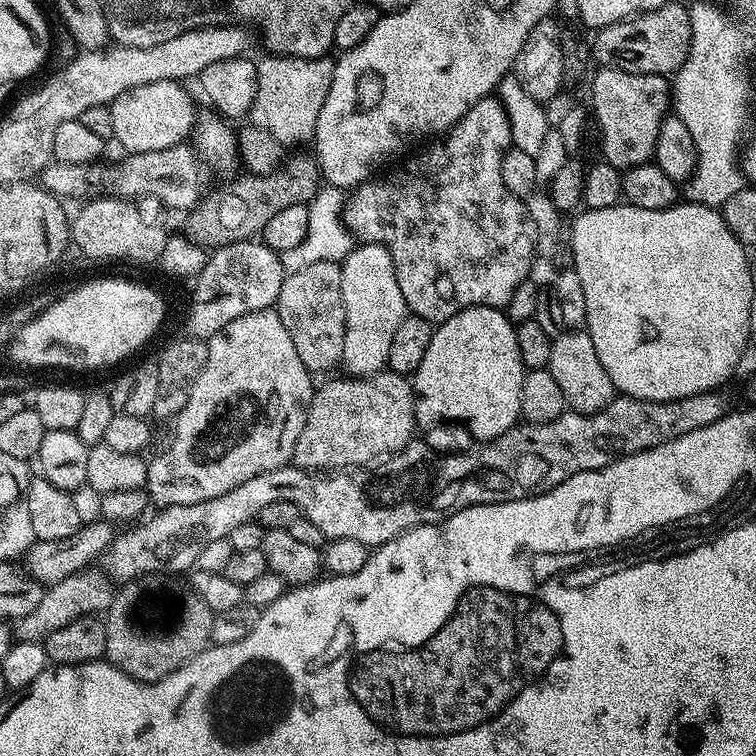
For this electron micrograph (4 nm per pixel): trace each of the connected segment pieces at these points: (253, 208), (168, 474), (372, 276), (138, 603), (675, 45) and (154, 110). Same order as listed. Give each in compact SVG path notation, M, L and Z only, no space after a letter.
M289 155L284 163L270 174L261 176L240 174L237 180L214 189L212 193L209 191L187 215L184 234L196 245L209 250L225 248L234 242L259 237L263 233L266 222L270 222L274 214L279 214L290 206L308 204L321 187L320 166L315 155Z
M263 308L242 318L234 318L230 326L218 330L208 340L208 361L198 374L190 390L190 402L182 406L178 417L178 438L170 450L148 460L146 491L156 506L190 506L194 502L206 502L242 486L266 470L278 470L291 461L298 434L306 422L308 404L314 391L313 373L302 366L298 350L290 338L282 318L272 308Z
M357 243L352 253L340 264L342 274L342 302L346 306L346 343L342 346L342 368L352 378L372 376L388 368L390 358L390 341L398 326L402 326L404 317L409 315L406 298L402 298L402 289L398 286L398 278L394 274L394 258L390 258L390 250L381 244Z
M163 575L141 576L138 580L121 583L115 589L112 604L103 617L106 626L107 663L113 664L122 674L143 684L153 684L174 674L183 664L193 660L199 652L209 647L212 639L213 613L202 598L193 590L191 583L184 584L180 578L165 578Z
M670 2L666 6L658 6L658 10L650 10L640 16L631 16L629 20L614 22L610 26L599 29L591 37L591 42L592 59L599 67L626 70L630 74L671 77L682 66L682 62L686 62L686 54L690 54L690 14L685 5Z
M163 80L150 82L150 86L134 86L134 90L126 90L110 107L114 118L114 140L120 143L125 153L149 152L150 150L166 150L166 146L183 144L191 137L192 127L196 125L198 108L192 105L192 96L179 80Z

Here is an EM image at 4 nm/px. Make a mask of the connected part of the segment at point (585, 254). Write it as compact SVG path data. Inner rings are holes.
M621 202L606 210L593 208L581 211L576 221L571 221L573 240L572 268L582 282L582 291L586 293L586 331L590 342L594 342L594 350L598 353L598 362L610 374L610 382L614 382L617 393L633 396L639 400L650 402L670 402L678 398L690 398L694 394L711 392L719 389L736 372L740 359L744 356L744 347L750 344L750 306L754 302L752 296L752 268L748 265L749 249L734 238L730 226L726 226L724 214L720 208L711 208L708 204L697 202L677 202L666 210L642 210L638 206Z

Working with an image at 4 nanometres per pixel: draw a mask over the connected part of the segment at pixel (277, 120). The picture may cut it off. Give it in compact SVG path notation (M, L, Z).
M268 54L265 57L256 65L258 94L254 94L251 123L274 134L274 138L285 146L311 141L316 135L318 114L322 114L322 102L326 102L326 94L330 94L333 61L322 56L298 58Z

